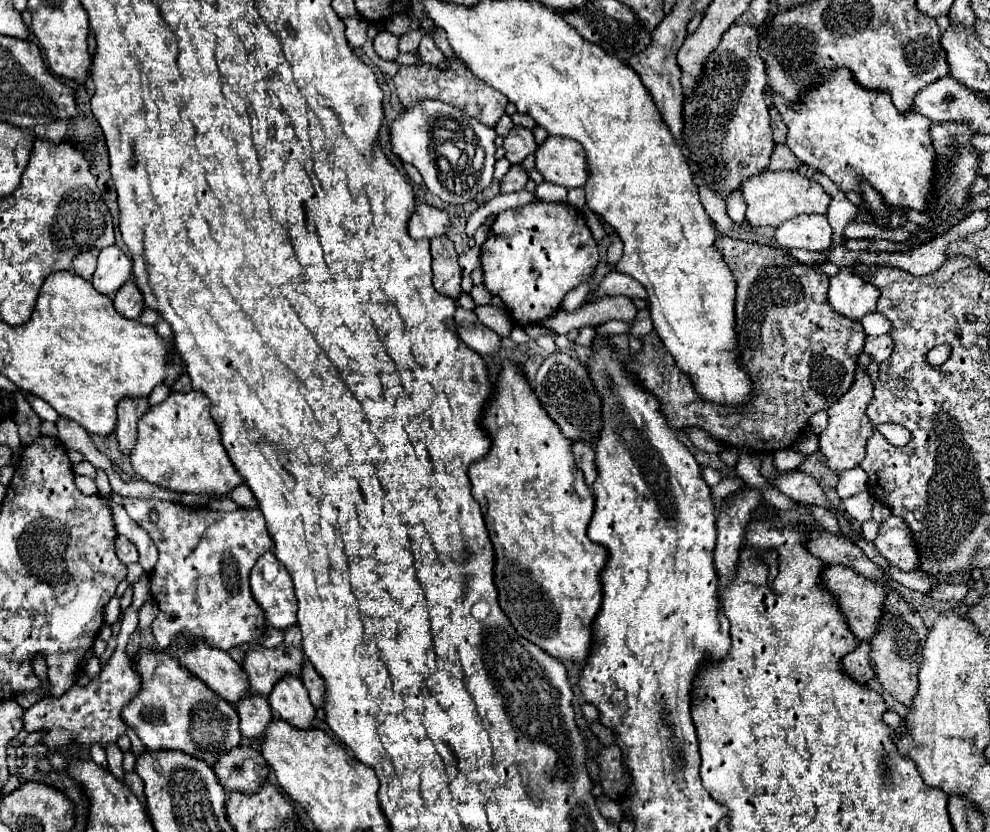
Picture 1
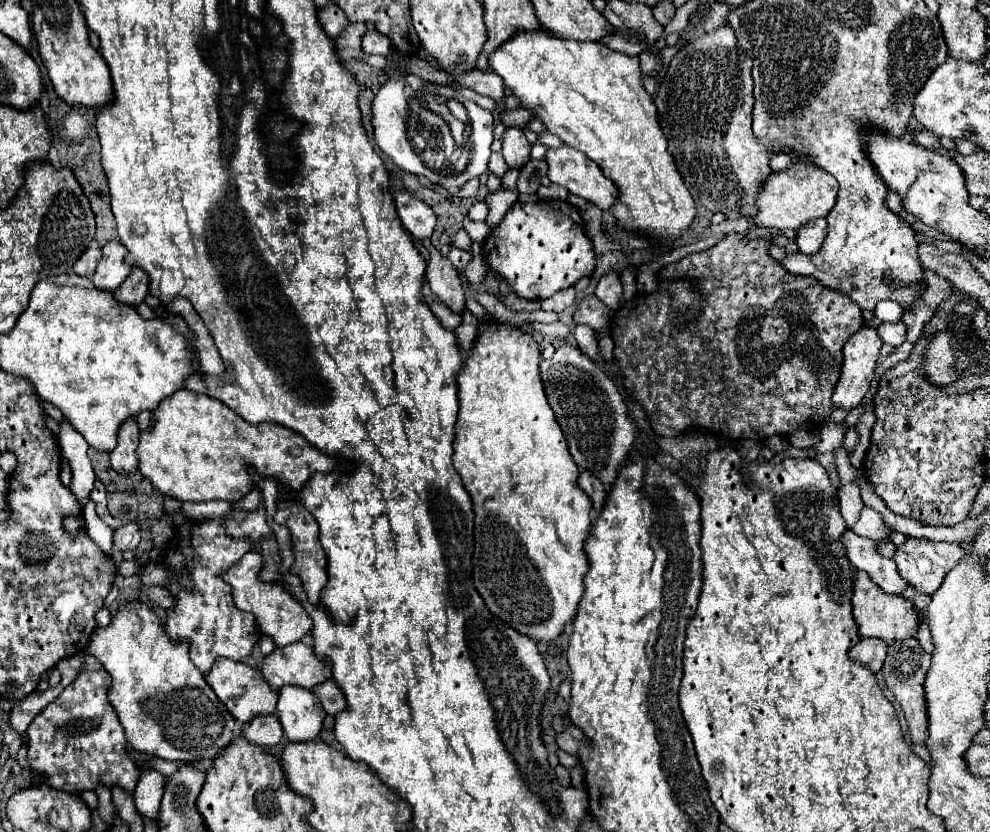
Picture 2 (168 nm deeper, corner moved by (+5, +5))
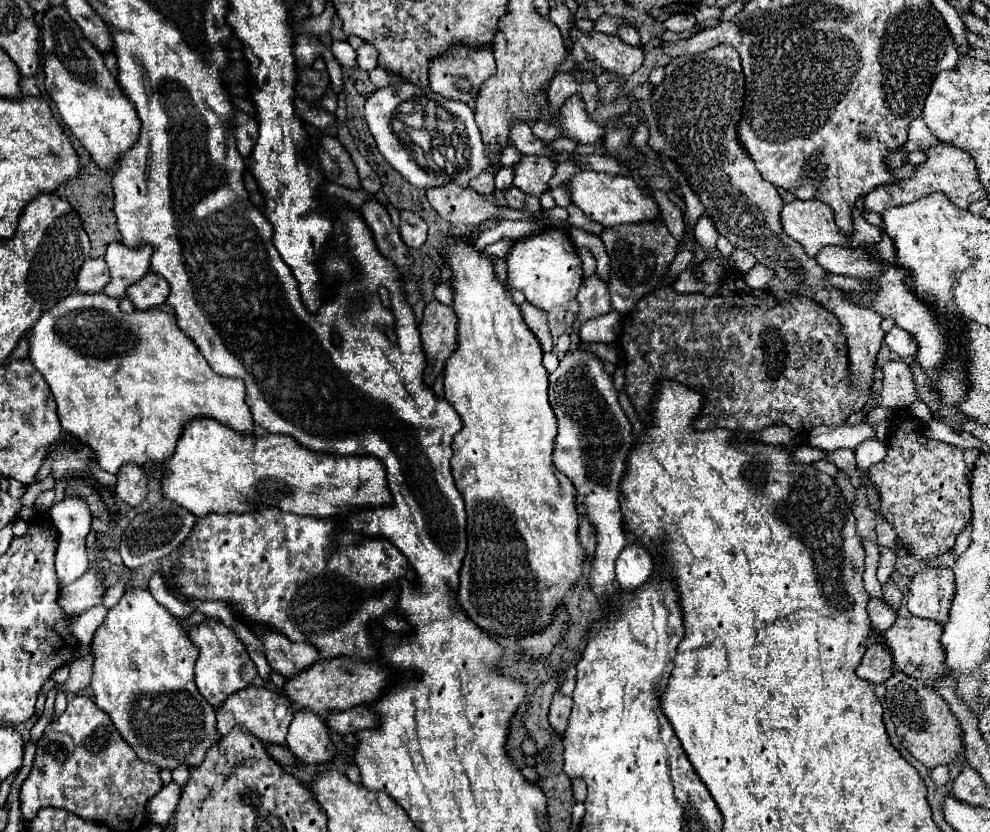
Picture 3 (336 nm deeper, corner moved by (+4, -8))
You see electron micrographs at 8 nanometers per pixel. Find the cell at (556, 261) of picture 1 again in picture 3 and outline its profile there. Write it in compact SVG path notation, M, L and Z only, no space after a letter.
M546 228L540 234L532 234L516 240L516 246L506 258L508 264L508 286L520 290L530 304L540 310L550 310L554 306L566 304L576 298L576 292L584 280L582 262L576 254L568 232L558 228Z

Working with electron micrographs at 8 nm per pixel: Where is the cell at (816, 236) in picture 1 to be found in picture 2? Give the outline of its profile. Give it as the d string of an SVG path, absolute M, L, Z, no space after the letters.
M823 217L821 219L813 219L813 223L803 225L797 231L797 245L799 245L801 253L819 251L825 235L827 235L827 221Z

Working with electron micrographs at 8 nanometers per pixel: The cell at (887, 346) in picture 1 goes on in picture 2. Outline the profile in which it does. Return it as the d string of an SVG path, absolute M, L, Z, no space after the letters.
M899 321L899 323L881 323L877 327L877 333L879 333L883 343L899 347L905 341L905 323L903 321Z

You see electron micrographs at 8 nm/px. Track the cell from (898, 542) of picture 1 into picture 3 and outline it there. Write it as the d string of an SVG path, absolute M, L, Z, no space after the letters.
M932 568L918 572L910 582L908 610L916 618L928 618L944 624L948 618L948 608L956 592L952 568Z

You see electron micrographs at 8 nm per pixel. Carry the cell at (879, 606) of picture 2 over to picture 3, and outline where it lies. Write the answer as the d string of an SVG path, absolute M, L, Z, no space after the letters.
M910 616L910 618L896 618L894 626L882 632L878 640L884 640L888 644L894 656L894 668L916 680L922 680L924 686L934 688L938 678L952 674L952 670L944 664L944 646L940 644L940 632L942 632L942 624Z

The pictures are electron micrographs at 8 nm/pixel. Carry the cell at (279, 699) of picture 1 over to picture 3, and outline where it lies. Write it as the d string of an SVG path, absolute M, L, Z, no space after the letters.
M298 710L294 714L286 740L288 748L304 764L326 764L338 754L326 724L310 710Z

